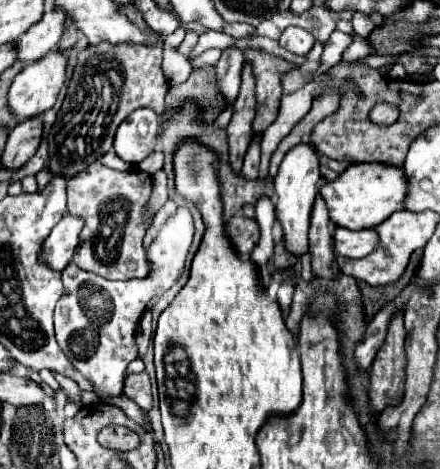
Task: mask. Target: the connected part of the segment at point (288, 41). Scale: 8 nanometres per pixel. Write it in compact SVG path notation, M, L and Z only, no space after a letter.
M288 26L280 36L280 46L294 52L294 54L306 56L310 52L310 48L314 46L314 38L298 26Z

